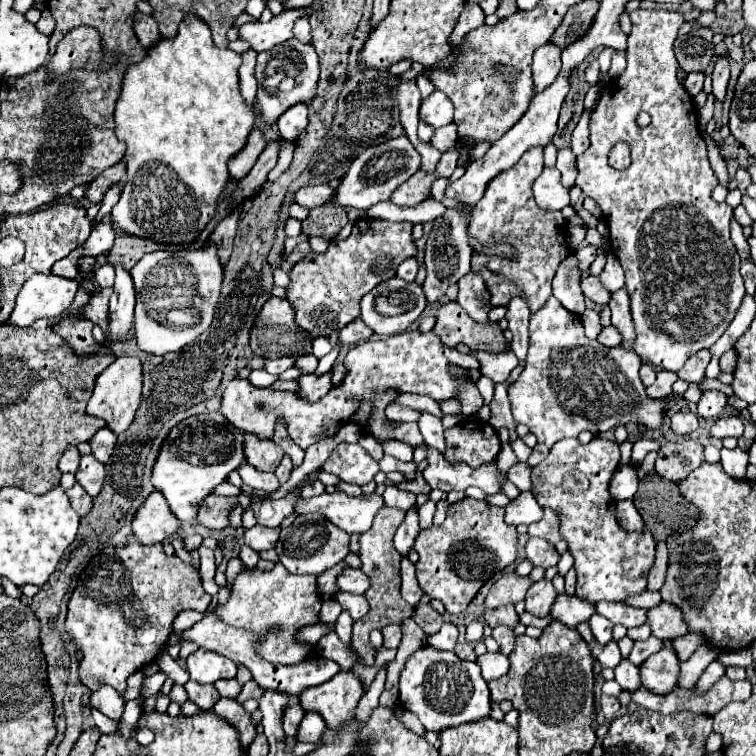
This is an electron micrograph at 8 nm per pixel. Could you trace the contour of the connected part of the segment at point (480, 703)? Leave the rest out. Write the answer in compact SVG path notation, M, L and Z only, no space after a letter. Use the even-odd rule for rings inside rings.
M422 646L408 656L400 674L400 704L418 716L426 730L444 730L464 722L474 722L490 714L490 690L476 662L464 662L454 652Z

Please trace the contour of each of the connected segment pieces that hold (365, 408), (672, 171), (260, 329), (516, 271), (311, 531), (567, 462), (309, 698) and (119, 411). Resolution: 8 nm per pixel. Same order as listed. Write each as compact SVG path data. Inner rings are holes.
M408 330L396 336L380 338L380 340L368 340L362 344L356 344L350 348L350 352L344 358L344 366L348 370L348 376L332 388L326 396L322 396L316 402L300 400L296 392L286 390L274 390L274 388L256 388L246 378L234 378L222 398L220 412L242 432L252 432L260 440L272 440L276 420L282 416L286 422L286 430L290 438L306 450L320 438L330 438L338 434L338 430L344 424L358 424L362 426L364 434L370 434L380 444L388 440L406 442L410 446L420 446L422 436L418 432L416 422L400 422L396 426L388 424L388 418L384 414L386 406L396 400L398 394L412 392L412 394L426 394L434 400L446 400L454 398L460 392L458 376L450 372L450 362L444 356L444 346L440 338L434 332L418 332Z
M642 8L628 16L632 20L626 50L628 68L622 76L612 78L602 88L590 120L590 148L578 156L576 184L586 196L596 200L604 212L610 230L610 248L626 272L626 290L632 300L632 318L636 324L634 352L642 362L678 372L690 356L702 348L710 348L718 336L724 334L724 328L728 328L732 316L736 316L736 308L740 308L746 290L740 276L740 256L730 240L732 208L728 204L720 206L710 198L712 188L718 186L718 178L710 168L698 118L694 118L692 96L676 78L678 62L672 44L684 18L678 12ZM640 112L652 116L652 122L644 128L636 124ZM620 140L628 142L632 148L632 164L626 170L614 170L608 164L608 152Z
M272 296L264 308L260 310L256 324L252 328L250 334L250 348L256 356L262 358L282 358L282 356L290 356L290 358L298 358L304 354L312 354L312 336L308 336L308 332L304 332L296 322L294 322L294 308L292 304L288 304L288 300L276 298Z
M537 146L527 150L508 172L500 172L500 176L494 176L494 180L488 182L488 190L474 206L468 232L480 242L500 240L518 250L516 260L500 256L472 256L472 270L484 278L492 294L492 306L506 306L512 296L524 296L530 312L538 312L552 296L550 282L558 264L572 252L566 244L566 222L562 224L562 214L540 210L534 202L532 184L543 168L543 148Z
M310 512L304 516L298 516L290 526L282 528L280 540L276 544L276 552L280 556L280 562L284 568L292 574L322 574L324 570L336 566L348 556L350 546L350 534L336 528L330 520L324 520L324 516Z
M564 438L554 444L550 454L532 468L532 494L540 506L548 506L560 514L562 538L568 542L568 550L574 556L574 568L578 574L576 596L592 604L600 600L622 602L628 596L642 594L648 584L648 572L652 570L652 560L656 554L656 540L648 530L642 532L624 532L614 516L614 500L608 492L610 478L620 462L618 444L606 438L592 438L588 444L582 444L578 438Z
M340 670L328 684L320 684L316 688L306 688L300 694L300 706L310 712L318 712L328 728L340 728L350 718L354 718L354 710L358 700L364 694L364 686L360 678L352 672Z
M118 358L114 364L110 364L98 378L94 386L94 394L88 402L86 412L106 420L108 428L114 434L122 434L130 428L136 410L140 408L142 400L142 364L138 358Z

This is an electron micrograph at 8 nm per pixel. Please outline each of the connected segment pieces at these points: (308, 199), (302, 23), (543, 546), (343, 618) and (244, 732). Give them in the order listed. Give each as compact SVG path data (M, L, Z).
M318 184L318 186L308 186L308 188L300 188L296 192L296 202L304 208L318 208L324 206L332 200L332 196L336 196L336 190L330 188L328 184Z
M300 18L298 22L296 22L296 38L300 40L300 42L304 42L304 44L308 44L310 42L310 22L308 22L308 18Z
M530 538L526 544L526 556L528 560L534 562L534 566L556 566L560 560L560 554L556 552L556 548L552 544L548 544L546 540L540 538Z
M342 612L342 614L338 616L338 620L336 620L336 634L338 634L340 640L346 642L346 644L350 644L352 624L354 624L354 620L348 616L348 612Z
M222 698L212 710L240 730L240 740L244 746L248 746L254 740L256 726L252 722L252 716L244 710L244 706L240 702L236 702L232 698Z

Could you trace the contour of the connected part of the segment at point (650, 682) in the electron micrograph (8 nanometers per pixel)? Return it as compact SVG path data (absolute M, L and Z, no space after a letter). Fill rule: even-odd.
M662 648L640 666L640 678L644 682L644 688L654 694L672 692L676 688L678 676L680 676L680 658L670 648Z

